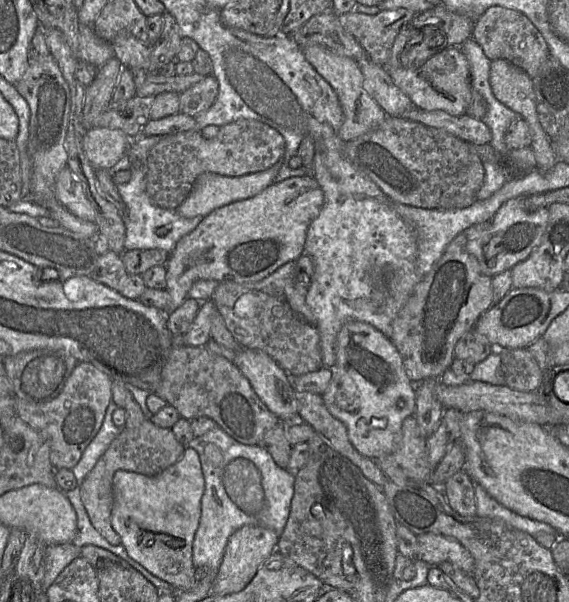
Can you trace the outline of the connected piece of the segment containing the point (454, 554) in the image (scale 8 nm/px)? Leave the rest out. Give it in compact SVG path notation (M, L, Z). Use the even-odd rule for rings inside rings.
M426 533L417 536L417 558L430 566L449 561L462 571L473 575L474 559L461 543L443 535Z

